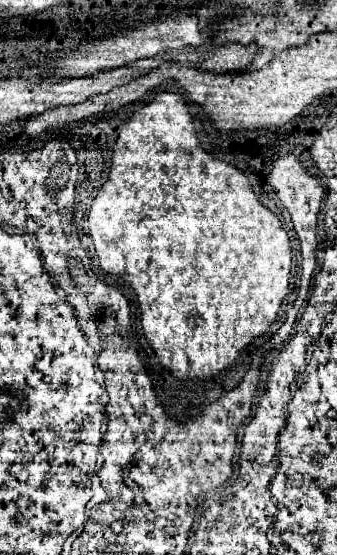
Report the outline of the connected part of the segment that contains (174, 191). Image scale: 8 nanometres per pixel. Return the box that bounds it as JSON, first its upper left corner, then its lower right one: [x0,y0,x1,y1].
[87,92,291,380]

